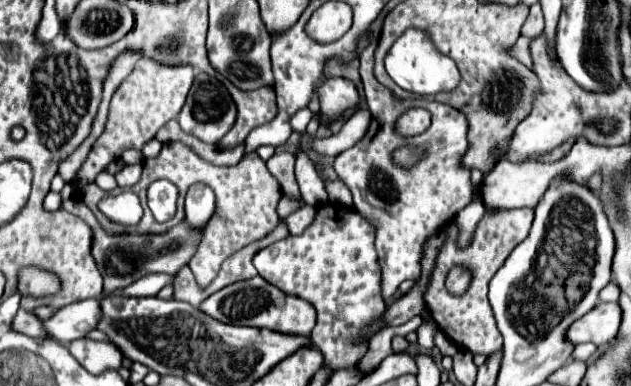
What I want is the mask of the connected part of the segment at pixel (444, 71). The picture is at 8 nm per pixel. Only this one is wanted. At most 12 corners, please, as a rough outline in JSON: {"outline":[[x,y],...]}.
{"outline":[[406,31],[388,51],[386,71],[421,96],[460,83],[454,59]]}

